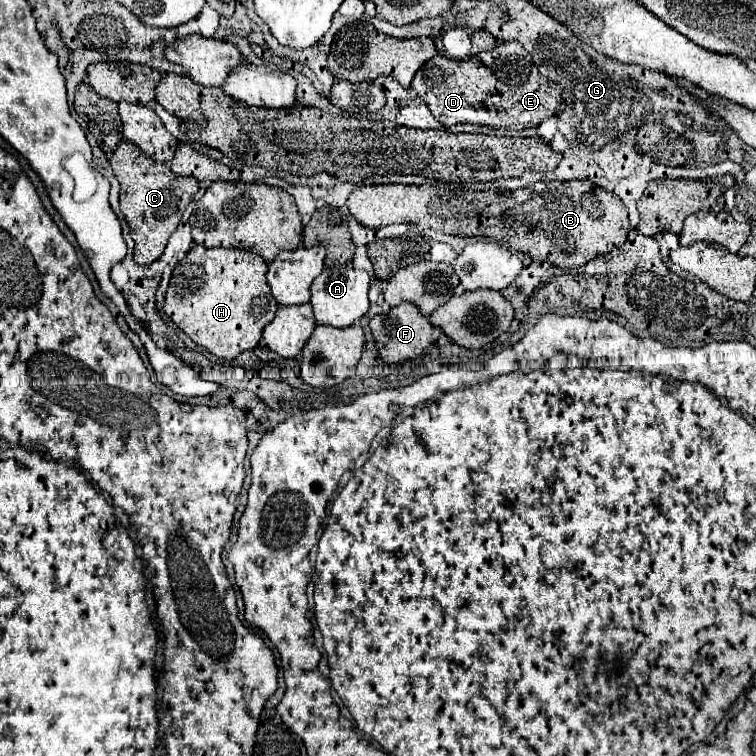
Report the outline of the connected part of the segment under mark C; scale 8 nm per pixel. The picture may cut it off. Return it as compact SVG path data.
M121 141L117 145L109 163L121 183L119 203L129 223L131 237L135 241L135 261L139 265L149 265L161 257L169 235L175 231L175 227L181 221L185 207L199 191L199 183L193 177L175 175L169 163L153 161L137 145L129 141Z

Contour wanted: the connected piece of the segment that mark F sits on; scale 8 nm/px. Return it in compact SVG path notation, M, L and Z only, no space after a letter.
M403 301L401 305L393 307L389 313L373 317L369 321L369 327L373 331L379 355L387 363L405 363L409 359L415 359L423 349L433 345L439 339L439 335L443 333L439 327L433 327L429 323L429 319L423 313L419 313L417 305L411 303L411 301Z

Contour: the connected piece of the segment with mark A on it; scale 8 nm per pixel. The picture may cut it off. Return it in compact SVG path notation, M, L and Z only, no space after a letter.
M351 265L325 267L323 273L311 285L311 305L313 305L317 325L347 327L359 321L369 311L367 291L369 291L367 271L357 271Z

